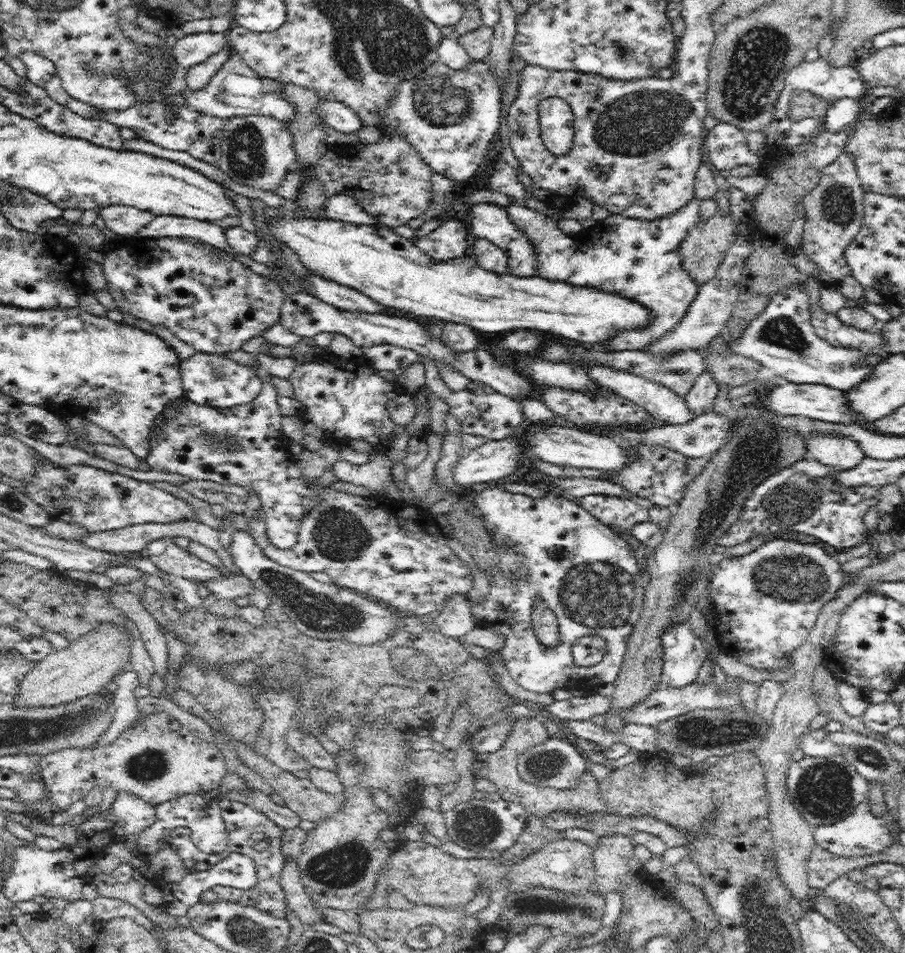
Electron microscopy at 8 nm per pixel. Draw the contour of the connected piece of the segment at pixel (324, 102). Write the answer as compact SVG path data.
M325 97L316 106L318 115L328 127L332 126L338 132L350 134L362 128L362 119L354 109L335 100L328 100Z

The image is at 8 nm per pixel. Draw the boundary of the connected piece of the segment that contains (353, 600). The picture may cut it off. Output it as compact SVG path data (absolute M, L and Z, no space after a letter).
M236 530L232 534L227 551L238 569L241 570L241 574L246 575L253 582L253 586L265 592L270 597L271 603L282 607L295 627L305 636L318 640L338 640L339 642L344 640L359 646L374 646L374 644L380 644L386 638L394 636L393 632L397 629L399 622L397 616L388 608L384 608L367 594L355 591L353 588L343 587L336 583L320 583L307 572L297 571L270 560L247 530Z

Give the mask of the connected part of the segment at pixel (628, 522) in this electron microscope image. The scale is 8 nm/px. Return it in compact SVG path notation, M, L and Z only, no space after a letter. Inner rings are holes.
M595 494L579 497L578 503L604 524L618 526L621 533L631 532L636 524L649 520L648 505L636 499Z

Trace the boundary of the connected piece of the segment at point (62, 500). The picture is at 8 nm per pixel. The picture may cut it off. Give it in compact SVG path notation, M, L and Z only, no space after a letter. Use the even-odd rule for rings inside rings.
M42 455L31 483L21 486L27 495L42 506L49 514L49 520L74 522L89 533L124 528L142 523L170 523L178 520L197 520L190 504L170 492L154 487L151 483L108 472L89 465L62 467L50 463Z

